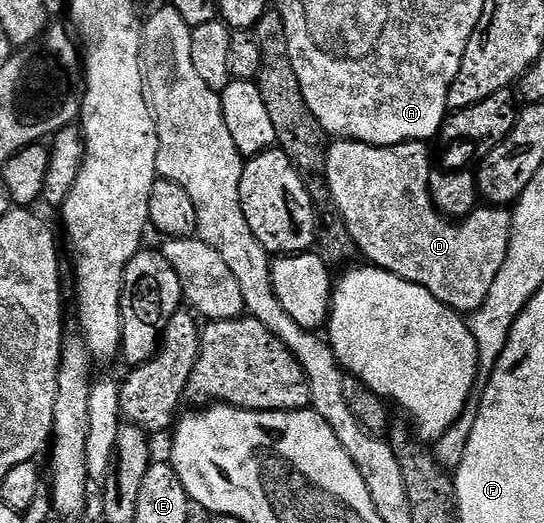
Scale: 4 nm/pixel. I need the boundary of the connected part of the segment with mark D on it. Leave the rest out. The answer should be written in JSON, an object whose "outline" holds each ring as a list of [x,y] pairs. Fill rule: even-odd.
{"outline":[[[337,140],[332,143],[334,146],[329,151],[326,149],[325,154],[325,182],[329,185],[329,198],[333,201],[333,206],[337,209],[337,214],[341,217],[341,222],[345,225],[345,230],[349,233],[348,241],[361,249],[361,254],[366,259],[366,263],[372,264],[378,270],[386,270],[403,280],[407,280],[416,286],[422,286],[424,290],[435,300],[441,302],[441,305],[450,311],[472,315],[474,310],[482,306],[487,298],[487,292],[491,292],[491,284],[495,284],[495,276],[499,276],[499,268],[503,266],[503,260],[506,256],[506,250],[509,247],[509,232],[513,219],[510,211],[505,208],[494,208],[492,205],[485,204],[480,208],[474,209],[473,213],[466,215],[460,220],[446,220],[438,216],[429,200],[429,146],[423,142],[404,142],[398,146],[368,146],[362,142],[351,142],[348,140]]]}

